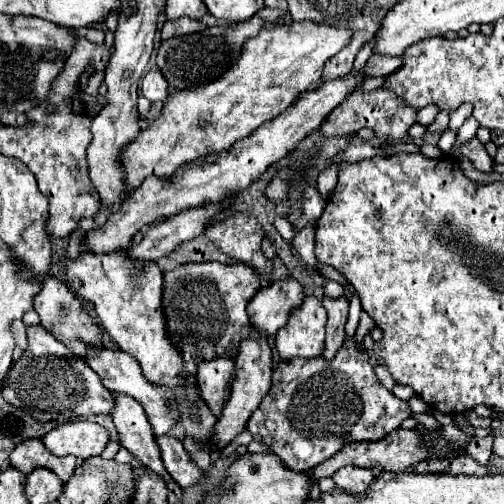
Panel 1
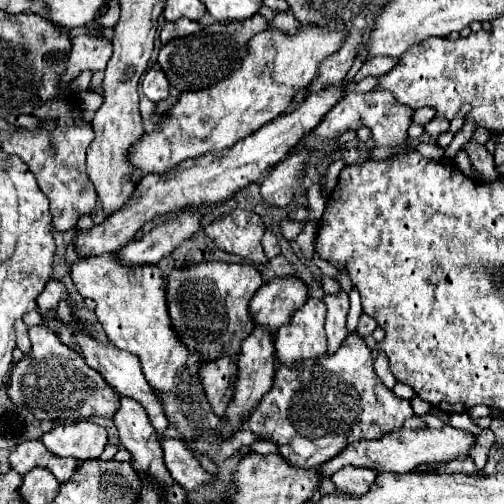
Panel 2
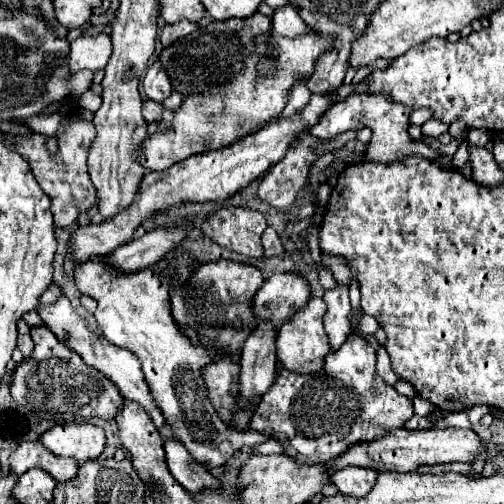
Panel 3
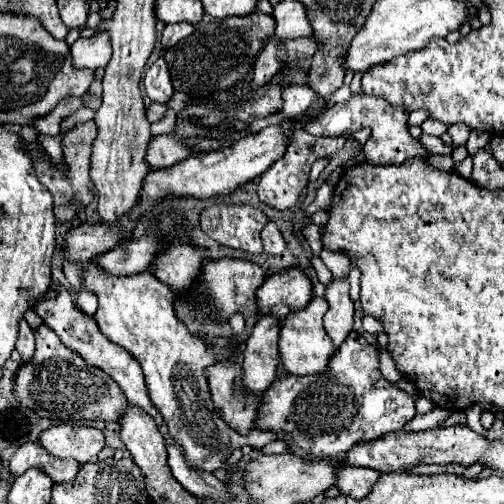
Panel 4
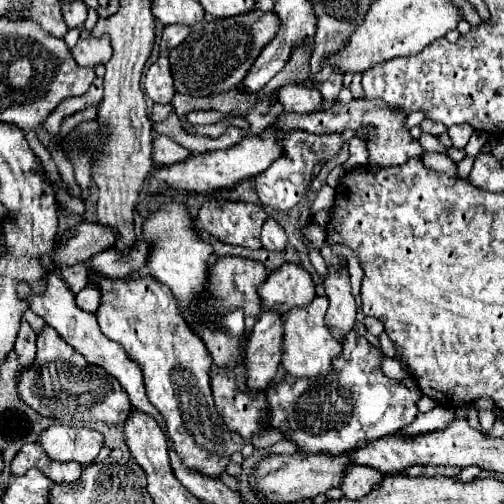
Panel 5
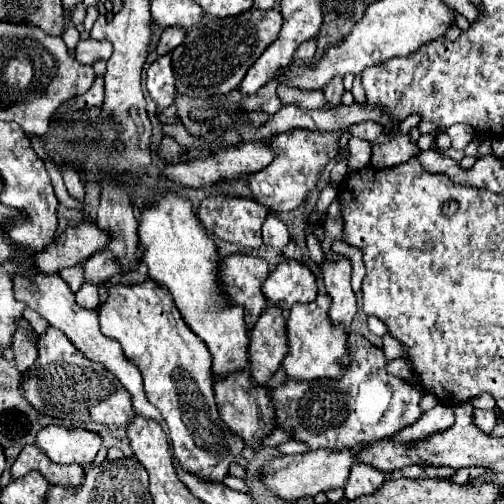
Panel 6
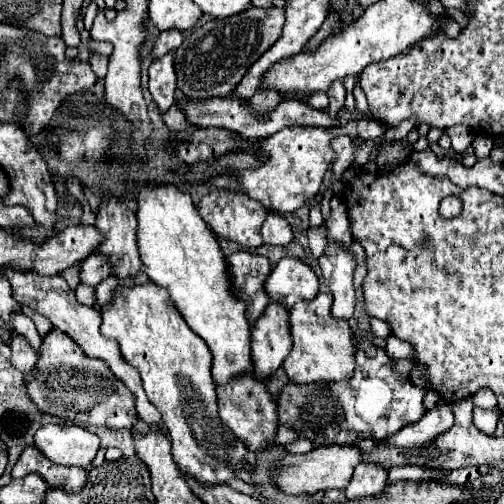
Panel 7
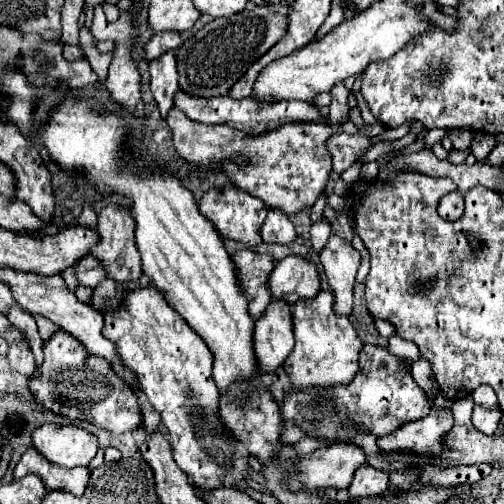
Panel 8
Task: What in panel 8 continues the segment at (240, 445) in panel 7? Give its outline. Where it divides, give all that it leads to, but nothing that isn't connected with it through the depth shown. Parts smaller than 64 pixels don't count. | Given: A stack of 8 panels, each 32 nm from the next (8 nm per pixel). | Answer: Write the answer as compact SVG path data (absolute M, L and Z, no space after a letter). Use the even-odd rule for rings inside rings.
M156 286L126 292L116 310L104 312L104 336L116 342L122 362L136 372L140 390L160 412L180 470L188 470L186 474L202 490L244 480L248 474L248 450L216 416L220 394L212 380L212 354L204 340L166 302L164 292Z

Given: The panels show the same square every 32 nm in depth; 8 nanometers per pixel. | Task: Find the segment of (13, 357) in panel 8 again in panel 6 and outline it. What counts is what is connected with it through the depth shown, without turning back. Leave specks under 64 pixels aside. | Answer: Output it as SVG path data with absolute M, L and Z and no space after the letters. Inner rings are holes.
M26 328L18 330L18 336L14 338L12 350L14 350L16 368L20 368L22 374L28 372L32 368L32 362L36 360L36 344L34 344L34 336Z

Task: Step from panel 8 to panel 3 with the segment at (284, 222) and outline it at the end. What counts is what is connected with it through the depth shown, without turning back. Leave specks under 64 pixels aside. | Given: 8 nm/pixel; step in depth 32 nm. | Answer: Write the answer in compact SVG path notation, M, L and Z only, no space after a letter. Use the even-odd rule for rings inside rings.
M268 226L264 230L264 234L262 234L262 246L264 246L264 254L268 258L270 256L278 256L278 254L284 252L282 250L282 242L280 242L280 238L278 238L278 234L276 234L276 230L272 226Z

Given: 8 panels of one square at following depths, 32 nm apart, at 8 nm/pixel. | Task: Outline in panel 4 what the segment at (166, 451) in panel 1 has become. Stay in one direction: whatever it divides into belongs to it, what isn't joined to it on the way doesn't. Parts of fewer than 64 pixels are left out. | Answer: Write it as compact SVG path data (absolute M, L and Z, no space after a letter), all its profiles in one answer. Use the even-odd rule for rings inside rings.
M174 442L166 444L168 446L168 466L172 470L172 476L196 498L218 498L218 500L226 500L228 492L226 486L210 472L200 472L200 468L192 468L186 460L184 460L184 452L180 452L180 448L176 448Z

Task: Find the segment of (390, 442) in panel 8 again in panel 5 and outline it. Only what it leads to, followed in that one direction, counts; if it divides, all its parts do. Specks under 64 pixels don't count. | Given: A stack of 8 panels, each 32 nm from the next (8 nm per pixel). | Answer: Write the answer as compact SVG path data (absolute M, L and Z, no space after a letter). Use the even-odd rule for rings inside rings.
M436 406L426 414L418 414L416 420L402 430L402 434L404 436L418 436L418 434L426 434L426 432L432 432L432 430L446 428L450 424L452 416L454 416L454 412L450 408Z

